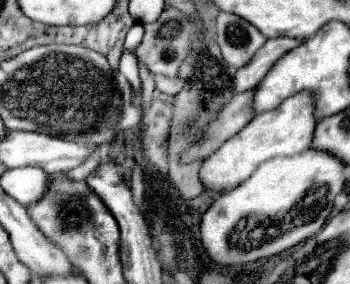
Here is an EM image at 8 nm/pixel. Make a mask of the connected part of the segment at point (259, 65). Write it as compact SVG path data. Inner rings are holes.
M272 38L268 40L256 54L254 58L236 72L236 80L234 80L234 94L246 92L246 90L254 90L254 86L266 76L266 72L272 68L272 64L286 54L288 50L296 48L298 44L302 44L302 40L292 40L292 38Z

